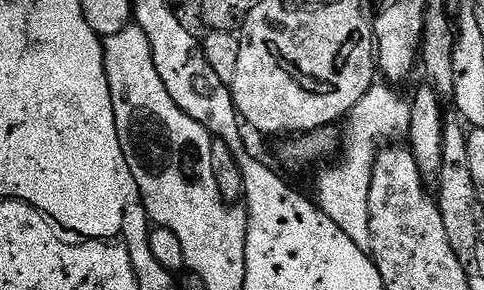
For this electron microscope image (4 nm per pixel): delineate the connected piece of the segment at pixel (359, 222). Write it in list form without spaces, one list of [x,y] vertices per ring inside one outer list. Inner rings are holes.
[[[375,82],[349,111],[342,132],[342,162],[326,169],[316,186],[316,202],[320,210],[366,252],[370,251],[370,180],[382,144],[379,142],[405,139],[410,128],[411,103],[397,90],[391,83]]]

